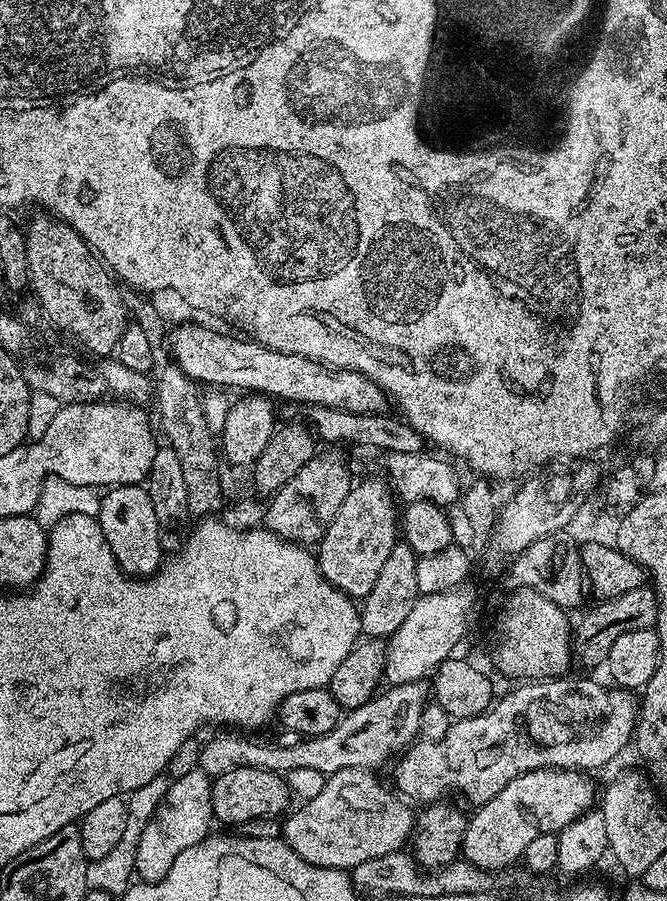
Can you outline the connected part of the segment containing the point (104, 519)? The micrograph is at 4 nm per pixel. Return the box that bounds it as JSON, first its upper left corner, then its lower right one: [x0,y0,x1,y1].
[100,484,166,578]

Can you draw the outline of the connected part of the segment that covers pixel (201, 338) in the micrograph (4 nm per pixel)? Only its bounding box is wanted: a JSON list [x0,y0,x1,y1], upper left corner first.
[170,324,390,415]

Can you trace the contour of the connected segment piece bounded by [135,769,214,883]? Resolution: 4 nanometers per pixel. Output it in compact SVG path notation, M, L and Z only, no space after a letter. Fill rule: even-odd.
M197 769L171 781L163 802L159 804L154 817L146 824L146 829L143 830L142 836L139 839L138 854L135 855L135 875L143 883L161 881L170 872L170 868L181 852L189 849L190 846L197 845L198 842L204 840L211 833L212 828L210 828L210 824L214 822L212 812L212 780L204 771Z

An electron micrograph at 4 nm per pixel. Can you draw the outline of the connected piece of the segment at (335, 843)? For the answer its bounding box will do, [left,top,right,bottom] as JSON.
[282,768,414,868]

